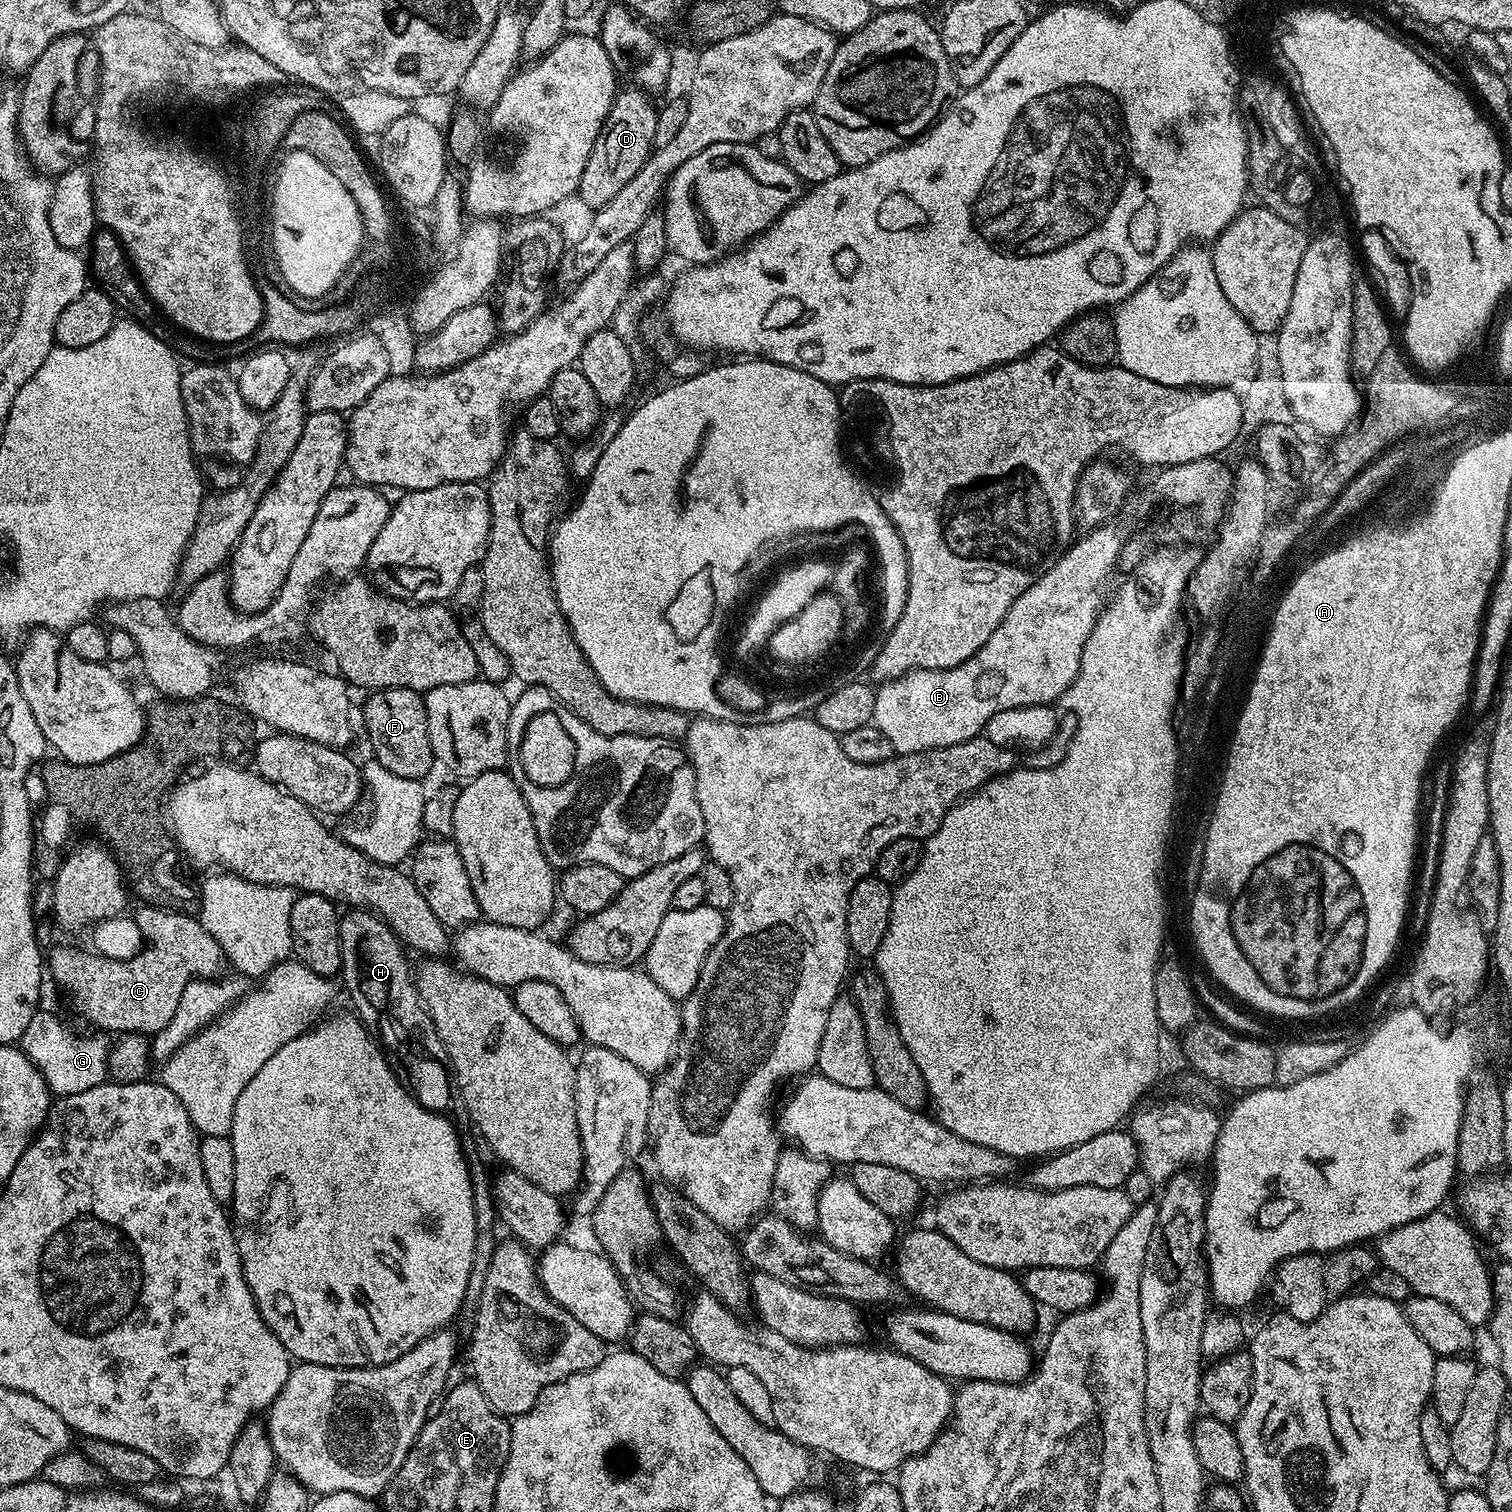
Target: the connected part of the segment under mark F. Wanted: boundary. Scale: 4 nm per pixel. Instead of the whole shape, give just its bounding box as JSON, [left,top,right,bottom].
[364,688,434,781]

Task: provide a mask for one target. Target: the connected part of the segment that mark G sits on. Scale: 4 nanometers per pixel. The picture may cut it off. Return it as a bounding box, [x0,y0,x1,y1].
[18,1010,110,1098]

